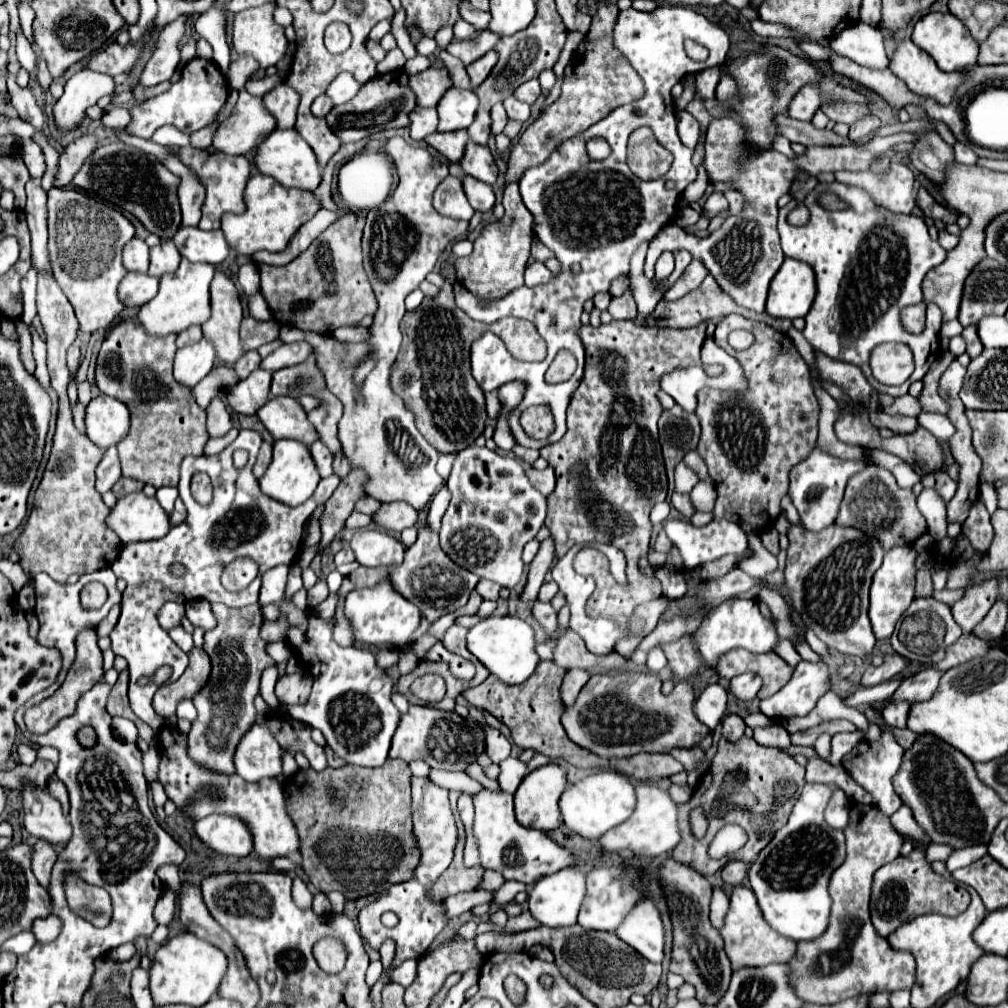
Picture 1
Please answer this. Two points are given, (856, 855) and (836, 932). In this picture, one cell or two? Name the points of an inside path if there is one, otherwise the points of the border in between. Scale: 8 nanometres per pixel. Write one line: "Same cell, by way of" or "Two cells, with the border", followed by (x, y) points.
Same cell, by way of (857, 895)

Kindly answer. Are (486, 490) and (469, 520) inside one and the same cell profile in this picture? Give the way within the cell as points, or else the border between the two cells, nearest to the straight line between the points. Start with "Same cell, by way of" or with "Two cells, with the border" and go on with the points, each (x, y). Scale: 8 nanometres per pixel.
Same cell, by way of (477, 509)

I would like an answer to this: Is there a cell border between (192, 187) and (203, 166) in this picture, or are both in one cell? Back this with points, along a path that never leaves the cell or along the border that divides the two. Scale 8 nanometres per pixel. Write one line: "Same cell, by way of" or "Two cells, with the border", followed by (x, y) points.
Two cells, with the border (178, 158), (178, 160), (181, 160), (181, 163), (188, 165), (194, 171), (194, 174), (198, 176), (205, 186), (206, 197), (201, 207), (201, 214)

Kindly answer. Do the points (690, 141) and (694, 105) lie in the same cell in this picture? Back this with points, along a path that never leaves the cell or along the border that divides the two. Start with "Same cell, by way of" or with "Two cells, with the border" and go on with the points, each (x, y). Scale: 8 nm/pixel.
Two cells, with the border (685, 110), (688, 111), (688, 113), (691, 113), (699, 121), (701, 127), (701, 138)

